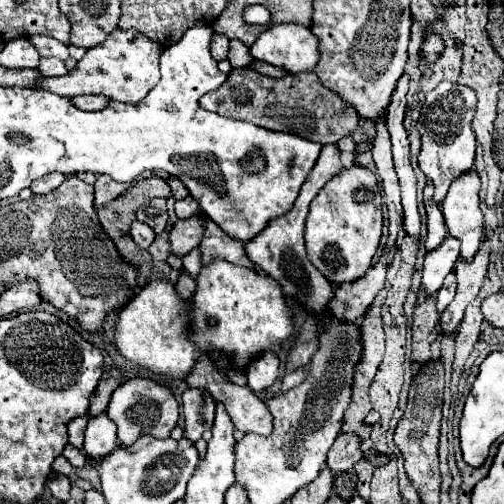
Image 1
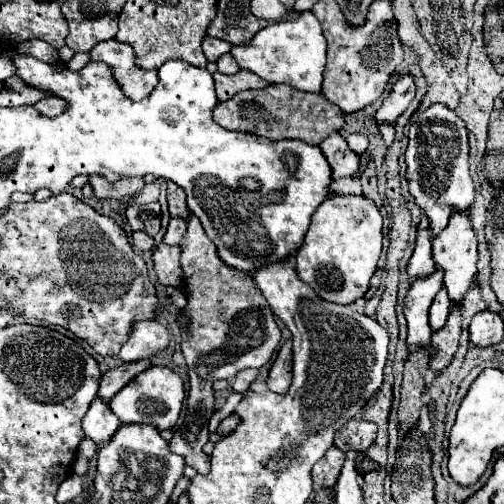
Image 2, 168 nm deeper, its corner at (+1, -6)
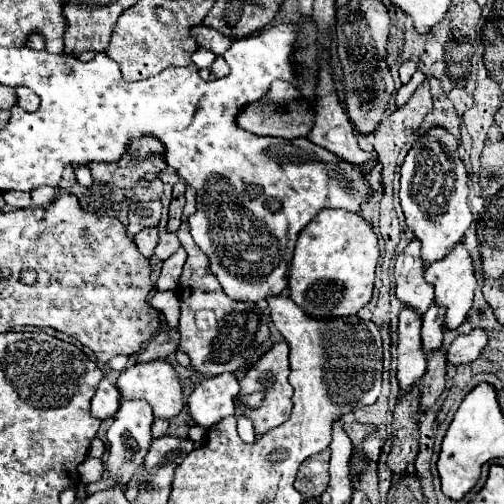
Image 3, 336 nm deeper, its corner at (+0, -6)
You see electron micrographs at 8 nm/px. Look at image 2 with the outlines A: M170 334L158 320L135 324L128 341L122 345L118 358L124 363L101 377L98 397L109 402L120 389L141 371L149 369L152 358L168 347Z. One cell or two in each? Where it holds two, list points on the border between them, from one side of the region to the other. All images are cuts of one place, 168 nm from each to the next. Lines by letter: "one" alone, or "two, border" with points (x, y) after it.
A: two, border (151, 358), (149, 356), (137, 358), (124, 364)

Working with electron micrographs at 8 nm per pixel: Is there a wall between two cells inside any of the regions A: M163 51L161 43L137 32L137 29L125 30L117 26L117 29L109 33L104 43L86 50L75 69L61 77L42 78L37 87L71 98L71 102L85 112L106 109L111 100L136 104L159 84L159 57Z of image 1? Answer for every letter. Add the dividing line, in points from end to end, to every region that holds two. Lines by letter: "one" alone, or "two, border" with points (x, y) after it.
A: two, border (71, 98), (78, 94), (91, 93), (105, 94), (112, 99)

